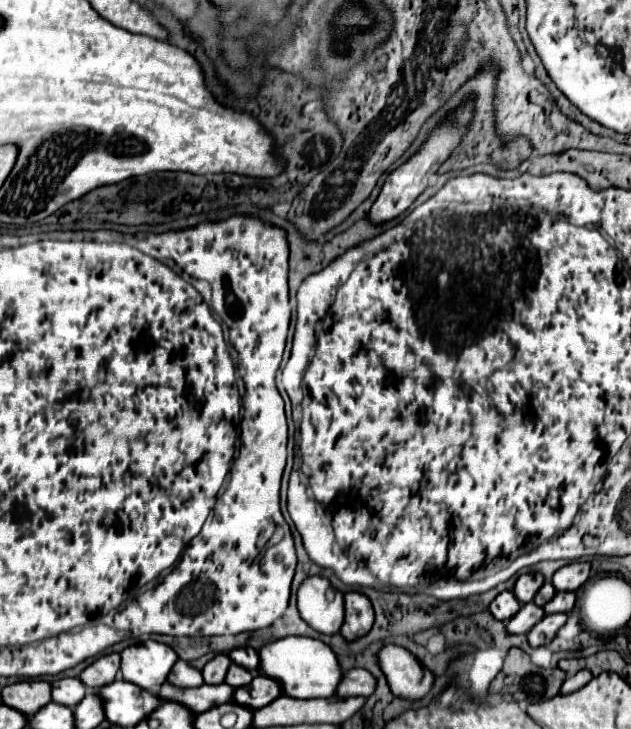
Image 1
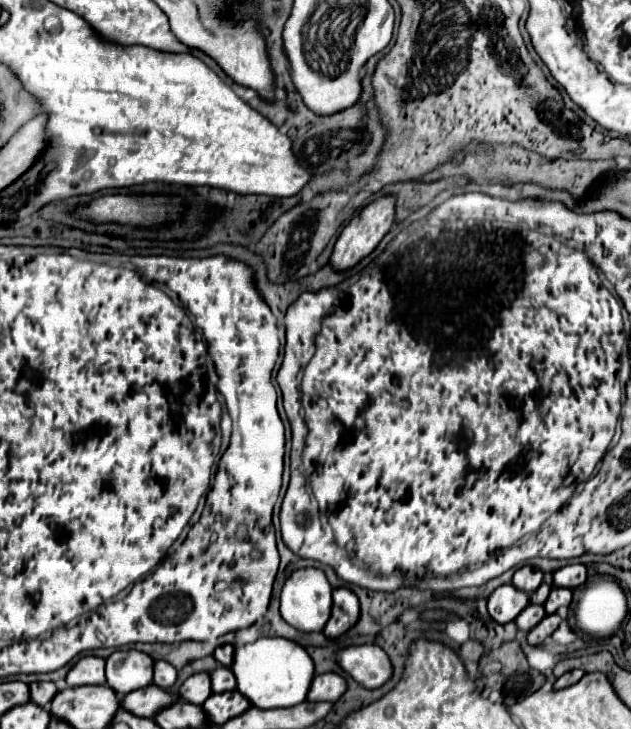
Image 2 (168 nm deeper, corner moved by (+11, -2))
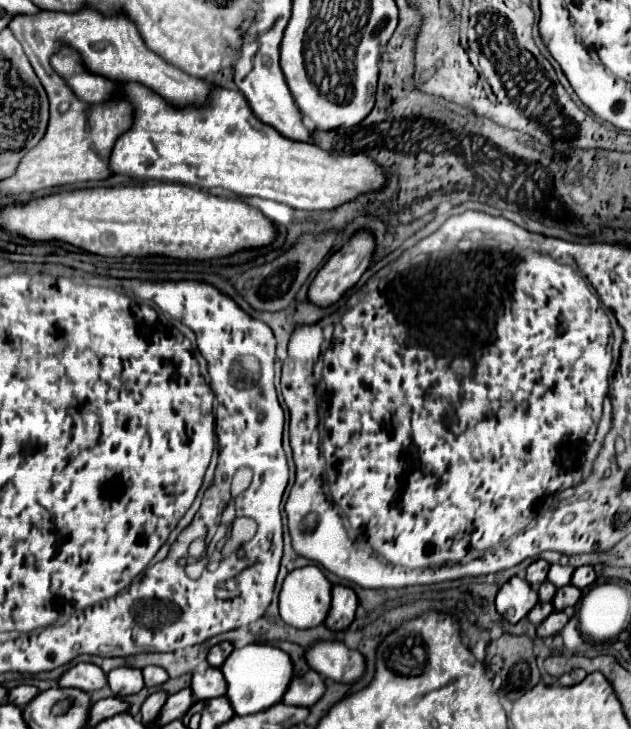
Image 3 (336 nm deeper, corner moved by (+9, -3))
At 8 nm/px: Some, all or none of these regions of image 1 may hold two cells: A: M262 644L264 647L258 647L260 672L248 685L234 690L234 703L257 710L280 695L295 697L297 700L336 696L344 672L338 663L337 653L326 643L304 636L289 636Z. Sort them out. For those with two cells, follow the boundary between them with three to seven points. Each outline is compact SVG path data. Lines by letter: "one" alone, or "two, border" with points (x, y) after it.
A: two, border (259, 672), (275, 679), (279, 683), (280, 691), (283, 694)

